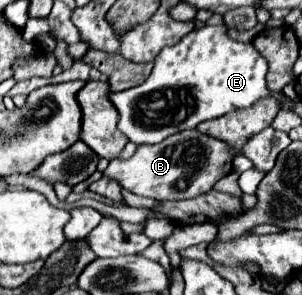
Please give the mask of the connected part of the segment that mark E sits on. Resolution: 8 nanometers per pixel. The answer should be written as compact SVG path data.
M224 24L220 26L202 26L186 34L178 44L164 48L156 62L154 70L148 76L146 82L140 86L134 86L124 92L110 94L110 100L120 112L120 122L118 128L128 136L130 142L134 144L158 144L170 134L196 128L204 120L212 120L218 116L224 116L236 108L248 108L256 100L270 96L272 92L266 88L266 72L268 72L268 62L256 52L256 48L246 42L236 42L228 36L228 28Z

